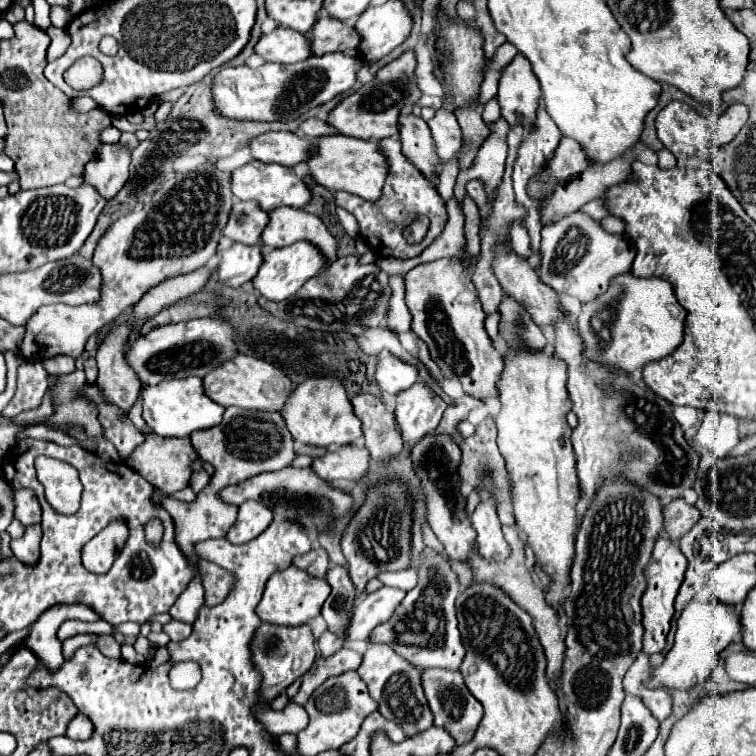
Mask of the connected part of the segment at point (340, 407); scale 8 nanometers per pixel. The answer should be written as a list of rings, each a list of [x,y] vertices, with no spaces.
[[[327,375],[321,379],[305,379],[297,387],[293,387],[281,413],[293,439],[307,445],[349,445],[361,437],[361,421],[353,413],[343,381],[339,381],[337,377]]]

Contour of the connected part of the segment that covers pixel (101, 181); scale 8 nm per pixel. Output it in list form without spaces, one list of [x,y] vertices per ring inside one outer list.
[[[115,143],[115,145],[101,145],[97,155],[85,165],[85,181],[91,183],[105,199],[113,199],[129,177],[129,163],[131,163],[131,149]]]

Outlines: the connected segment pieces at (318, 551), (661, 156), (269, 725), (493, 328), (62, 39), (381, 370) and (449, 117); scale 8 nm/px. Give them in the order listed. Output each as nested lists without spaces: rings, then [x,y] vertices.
[[[315,547],[307,555],[295,557],[293,565],[299,567],[299,569],[303,569],[303,571],[307,571],[313,577],[325,579],[327,571],[329,571],[329,557],[327,557],[327,551],[323,547]]]
[[[666,148],[656,152],[658,157],[657,165],[662,169],[671,169],[676,165],[675,156]]]
[[[293,701],[287,703],[285,709],[281,711],[273,711],[269,707],[255,707],[255,717],[265,725],[267,731],[271,731],[273,735],[281,735],[281,733],[295,733],[303,731],[307,727],[309,715],[305,711],[303,705],[297,705]]]
[[[489,313],[485,319],[485,331],[487,331],[489,339],[493,339],[493,343],[497,343],[497,339],[499,339],[497,325],[499,325],[499,313]]]
[[[55,25],[47,27],[47,35],[51,37],[51,45],[47,49],[47,59],[55,61],[67,51],[67,47],[71,43],[71,37],[69,37],[69,33],[65,29],[57,29]]]
[[[381,355],[377,363],[375,379],[383,393],[397,395],[417,381],[417,369],[413,365],[399,361],[393,355]]]
[[[437,109],[435,117],[431,121],[427,121],[427,125],[431,127],[431,135],[437,143],[437,155],[441,157],[441,163],[453,159],[461,147],[461,141],[463,141],[461,127],[457,123],[455,113]]]

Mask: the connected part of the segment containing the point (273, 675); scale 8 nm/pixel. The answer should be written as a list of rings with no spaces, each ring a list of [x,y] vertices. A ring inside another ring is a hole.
[[[263,623],[251,643],[253,651],[253,663],[259,667],[263,673],[263,685],[261,685],[261,695],[263,699],[273,701],[283,689],[287,689],[295,679],[303,677],[303,673],[313,665],[317,657],[317,647],[315,647],[315,637],[309,625],[299,625],[299,627],[279,627],[279,625],[269,625]]]

